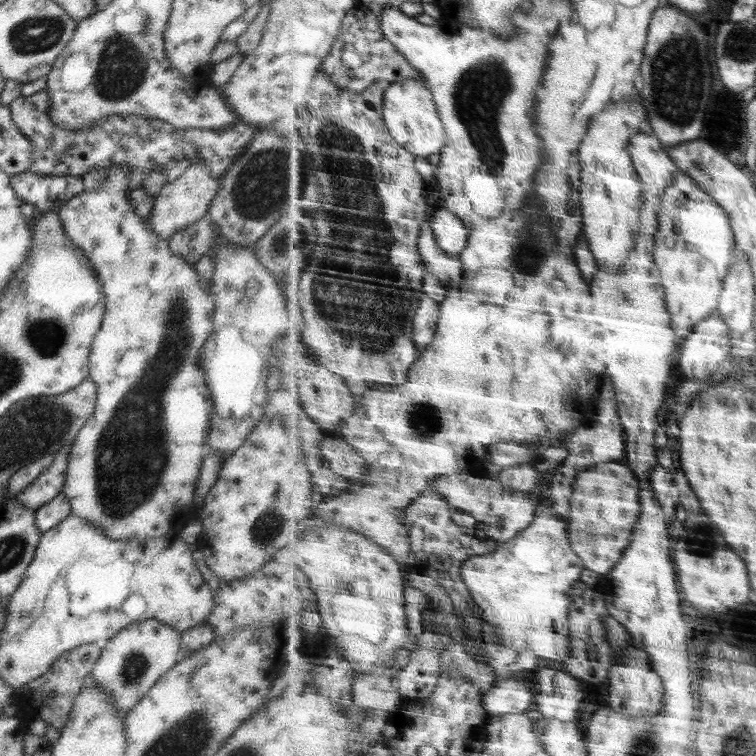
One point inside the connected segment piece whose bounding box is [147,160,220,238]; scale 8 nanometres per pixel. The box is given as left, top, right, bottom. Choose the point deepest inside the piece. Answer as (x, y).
(183, 201)

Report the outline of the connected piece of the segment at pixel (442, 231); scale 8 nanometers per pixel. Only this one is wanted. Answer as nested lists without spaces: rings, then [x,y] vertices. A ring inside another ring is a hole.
[[[442,206],[436,210],[440,210],[440,212],[435,211],[431,218],[434,224],[429,227],[434,230],[438,244],[448,254],[464,252],[468,246],[468,240],[470,240],[470,230],[462,222],[462,217]]]

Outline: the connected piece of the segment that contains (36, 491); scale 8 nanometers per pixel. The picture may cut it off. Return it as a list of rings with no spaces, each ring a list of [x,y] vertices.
[[[63,452],[60,456],[54,457],[50,466],[29,484],[30,488],[26,488],[26,492],[15,494],[15,500],[20,500],[20,505],[36,511],[56,498],[64,488],[68,457],[69,452]]]

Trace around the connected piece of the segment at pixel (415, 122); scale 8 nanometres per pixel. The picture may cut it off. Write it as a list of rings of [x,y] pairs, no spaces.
[[[410,79],[390,84],[385,92],[385,119],[390,132],[402,147],[424,158],[441,154],[449,141],[445,121],[442,120],[435,94],[429,85],[425,79]]]

